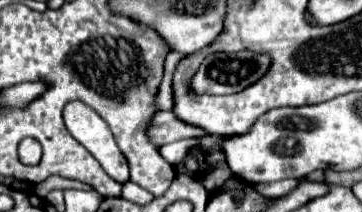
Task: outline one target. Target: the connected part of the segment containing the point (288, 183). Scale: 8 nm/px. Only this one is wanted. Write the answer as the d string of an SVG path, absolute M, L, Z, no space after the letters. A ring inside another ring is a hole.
M283 180L283 182L271 182L271 184L257 184L257 190L263 194L263 196L283 196L287 194L289 190L293 190L297 186L297 180Z

